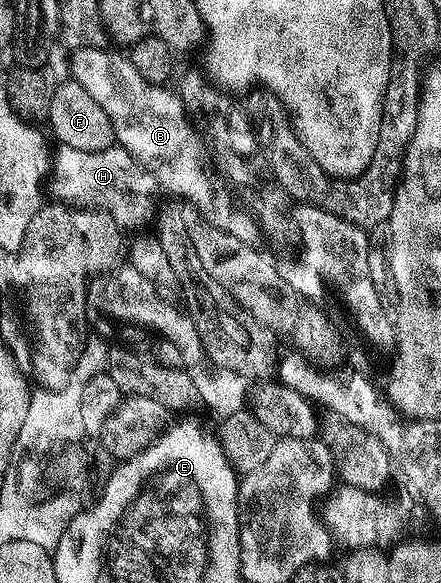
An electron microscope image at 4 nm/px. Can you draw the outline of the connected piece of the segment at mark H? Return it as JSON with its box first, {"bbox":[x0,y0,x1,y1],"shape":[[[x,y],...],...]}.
{"bbox":[51,144,158,228],"shape":[[[114,144],[99,152],[79,152],[79,148],[63,145],[56,149],[51,178],[53,174],[58,203],[83,210],[100,210],[110,214],[122,228],[141,226],[148,220],[153,208],[153,190],[158,189],[158,184],[121,146]]]}

